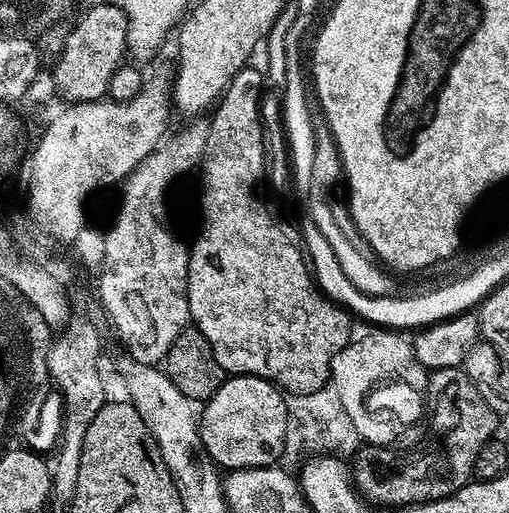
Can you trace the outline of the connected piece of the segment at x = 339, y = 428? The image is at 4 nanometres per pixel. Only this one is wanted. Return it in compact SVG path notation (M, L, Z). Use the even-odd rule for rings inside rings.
M322 387L310 395L289 395L286 398L286 444L283 455L288 459L305 457L307 454L336 453L349 455L359 443L352 421L333 387Z

